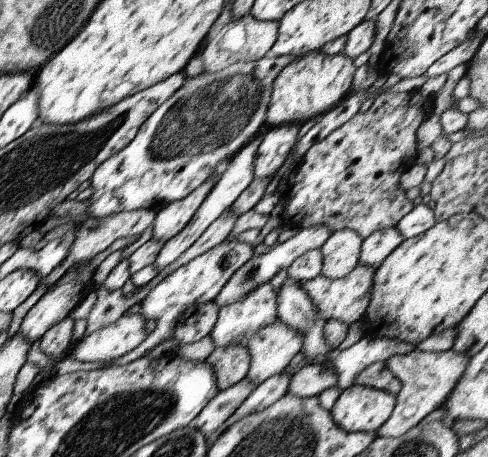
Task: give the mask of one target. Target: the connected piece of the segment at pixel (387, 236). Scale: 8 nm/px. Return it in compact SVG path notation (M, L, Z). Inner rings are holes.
M396 227L376 231L363 240L362 247L360 248L359 262L364 266L372 266L372 268L378 269L378 266L380 266L404 240L402 234L398 232Z

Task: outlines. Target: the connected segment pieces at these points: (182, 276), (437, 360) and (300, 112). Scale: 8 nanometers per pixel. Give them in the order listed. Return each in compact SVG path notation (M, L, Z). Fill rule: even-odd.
M226 238L224 242L220 242L218 246L214 246L211 250L204 252L201 256L190 260L184 266L180 266L178 270L174 270L172 274L168 274L158 286L154 286L146 294L146 298L140 302L140 316L144 320L155 320L156 328L152 331L144 342L134 350L117 359L110 360L113 366L122 366L122 364L130 364L142 357L148 355L148 352L158 346L164 340L170 340L174 337L174 328L176 328L176 318L186 312L188 308L199 307L206 304L214 298L216 294L224 288L224 284L230 280L230 276L238 268L242 268L250 258L257 252L257 247L240 242L238 238Z
M416 348L408 354L398 354L388 358L384 363L394 377L402 382L402 390L398 396L395 396L395 408L390 418L378 428L376 436L378 438L403 436L408 430L416 427L421 420L424 420L428 414L440 409L442 404L448 400L446 396L450 396L456 382L462 378L468 362L470 358L467 355L456 354L452 349L438 353L425 352Z
M318 50L308 52L288 64L272 84L272 96L266 112L266 123L272 127L282 124L302 126L318 115L326 114L336 108L349 95L357 67L352 59L339 53L326 56Z

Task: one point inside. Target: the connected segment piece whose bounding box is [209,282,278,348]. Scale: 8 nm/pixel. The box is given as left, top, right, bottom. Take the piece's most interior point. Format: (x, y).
(235, 322)

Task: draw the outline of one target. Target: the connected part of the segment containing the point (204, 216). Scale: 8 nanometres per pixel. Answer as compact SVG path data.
M256 136L254 140L250 140L246 146L242 146L242 148L232 156L232 160L229 160L230 164L228 164L228 168L226 168L226 171L219 176L216 185L212 188L212 191L208 194L208 197L204 202L200 204L200 207L196 210L196 214L194 214L192 219L186 224L186 228L182 228L182 232L178 232L174 238L168 240L168 242L164 244L162 250L158 252L156 260L154 260L157 274L160 270L168 268L180 254L184 254L184 252L186 252L186 250L188 250L188 248L204 234L204 230L206 230L206 228L208 228L208 226L210 226L224 210L231 208L231 205L238 200L238 196L252 184L253 161L256 159L256 152L258 151L258 146L260 146L262 140L263 138L261 136Z

